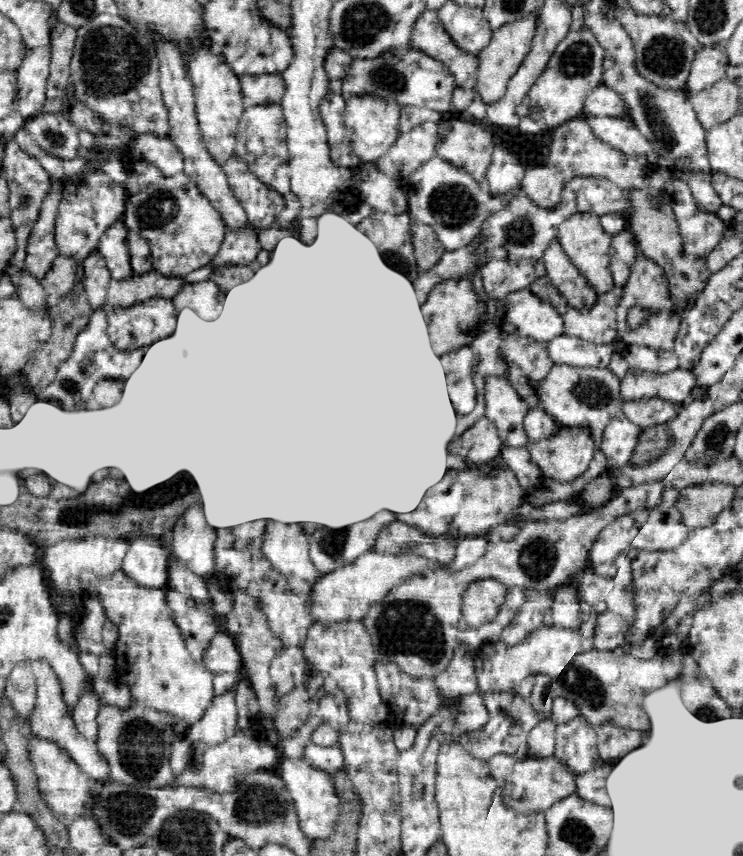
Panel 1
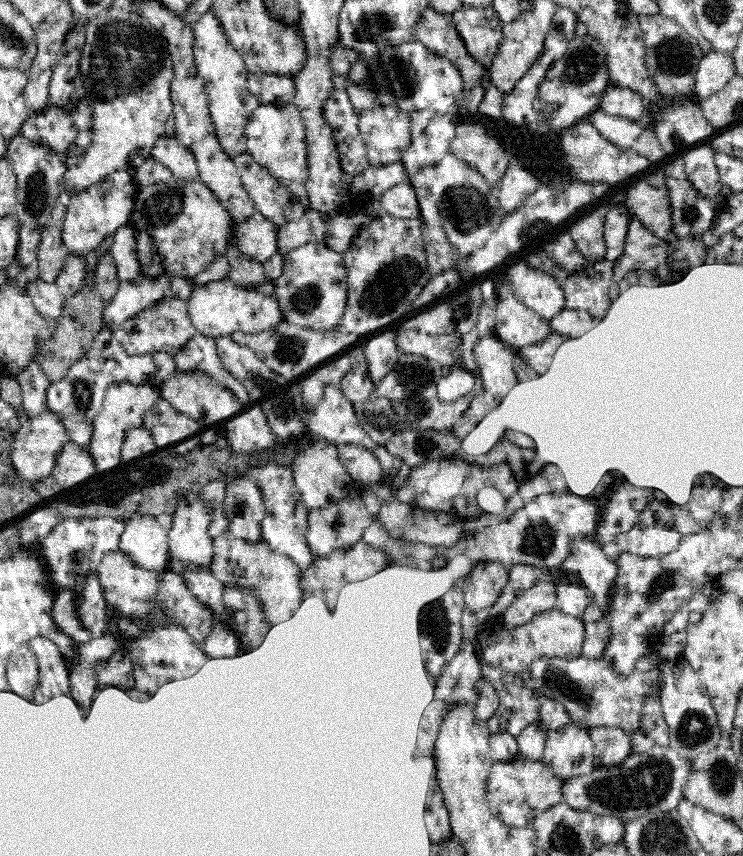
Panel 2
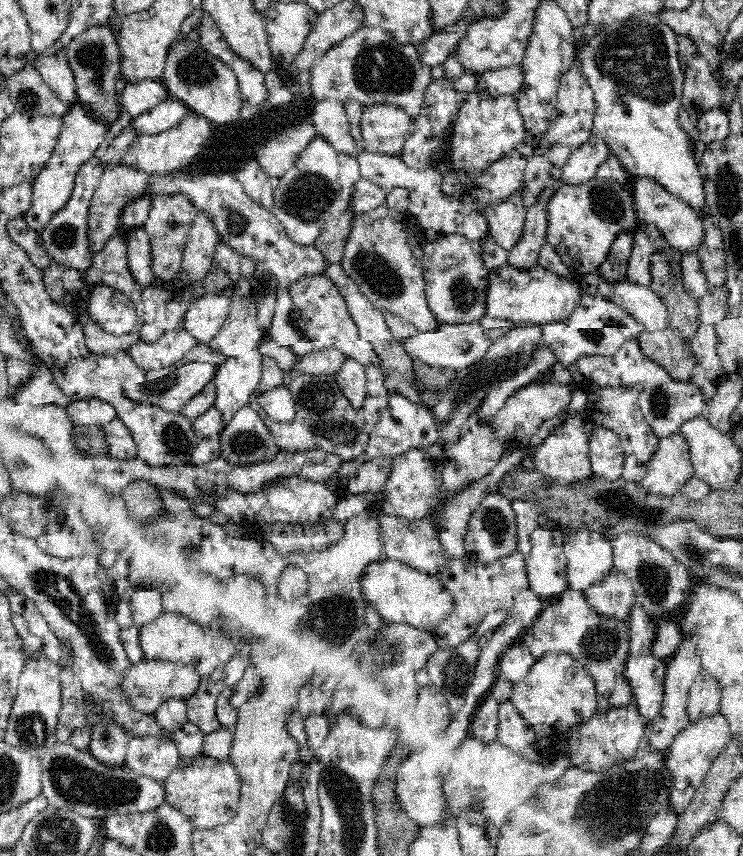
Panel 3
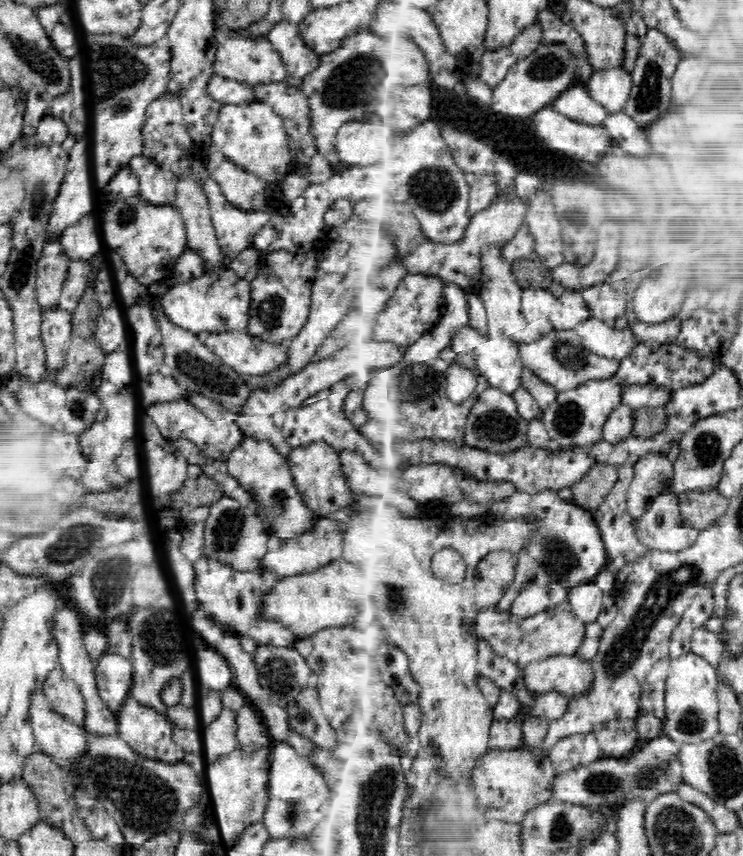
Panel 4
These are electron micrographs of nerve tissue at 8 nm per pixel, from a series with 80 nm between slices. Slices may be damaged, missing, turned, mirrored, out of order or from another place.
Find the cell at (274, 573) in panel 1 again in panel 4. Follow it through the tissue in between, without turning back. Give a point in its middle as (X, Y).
(231, 599)

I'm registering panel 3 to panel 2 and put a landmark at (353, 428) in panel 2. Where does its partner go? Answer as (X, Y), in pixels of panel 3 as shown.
(378, 444)

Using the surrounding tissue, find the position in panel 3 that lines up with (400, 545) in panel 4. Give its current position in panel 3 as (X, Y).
(336, 562)

